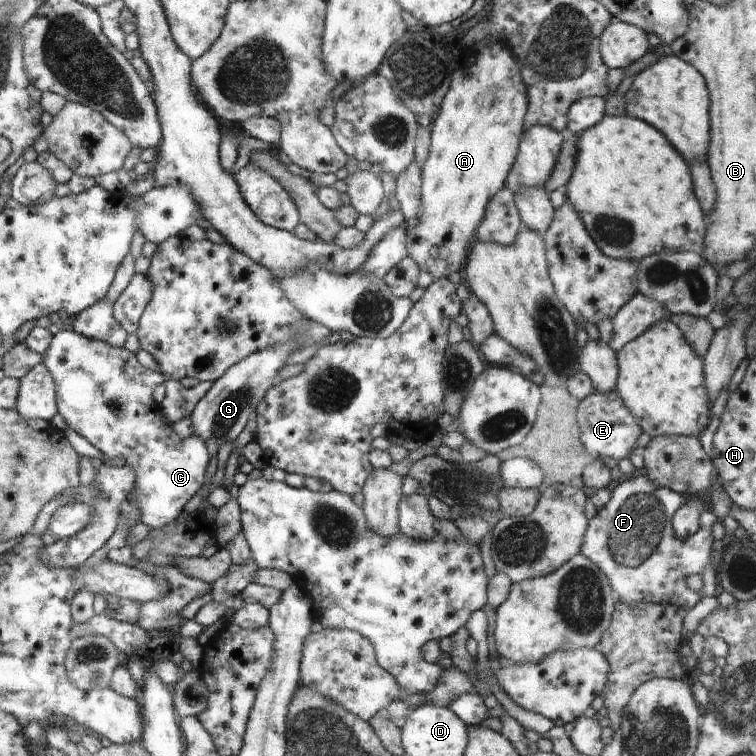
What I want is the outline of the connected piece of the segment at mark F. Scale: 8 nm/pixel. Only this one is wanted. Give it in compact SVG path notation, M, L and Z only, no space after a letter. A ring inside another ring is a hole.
M639 475L617 483L606 506L589 520L580 554L606 574L619 602L626 606L636 606L640 602L668 602L689 611L703 596L718 596L712 526L720 518L711 509L702 510L698 518L698 532L679 539L674 534L672 516L686 501L685 495L658 487L648 476ZM693 574L702 577L704 586L701 592L688 587L686 580Z

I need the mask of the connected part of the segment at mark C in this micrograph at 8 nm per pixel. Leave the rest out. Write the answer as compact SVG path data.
M61 328L51 338L43 362L56 384L58 414L64 418L69 428L86 438L110 460L124 458L125 464L134 468L134 498L140 508L139 521L152 529L164 528L174 522L186 502L204 486L210 454L200 436L180 438L172 427L162 420L162 405L154 401L154 388L165 381L162 374L142 366L135 353L124 346L110 346L106 342L76 334L74 330Z

